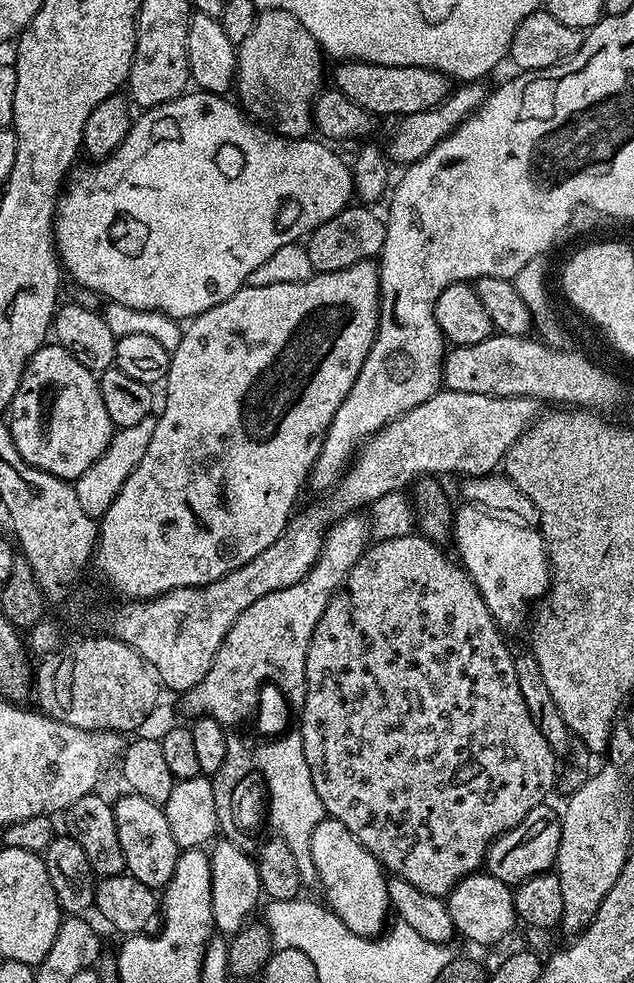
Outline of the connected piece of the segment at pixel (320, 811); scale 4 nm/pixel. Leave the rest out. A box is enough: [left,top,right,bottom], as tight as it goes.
[255,730,326,862]

